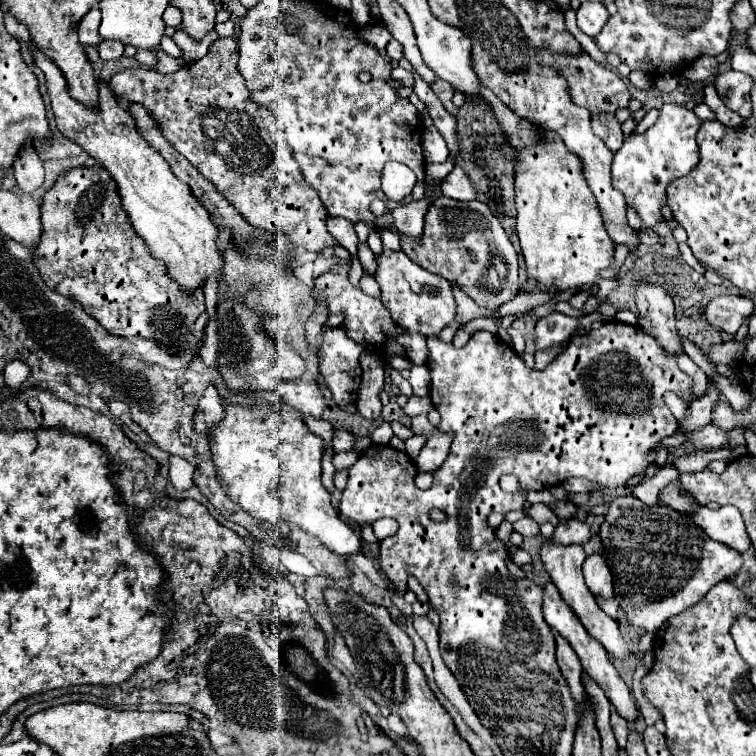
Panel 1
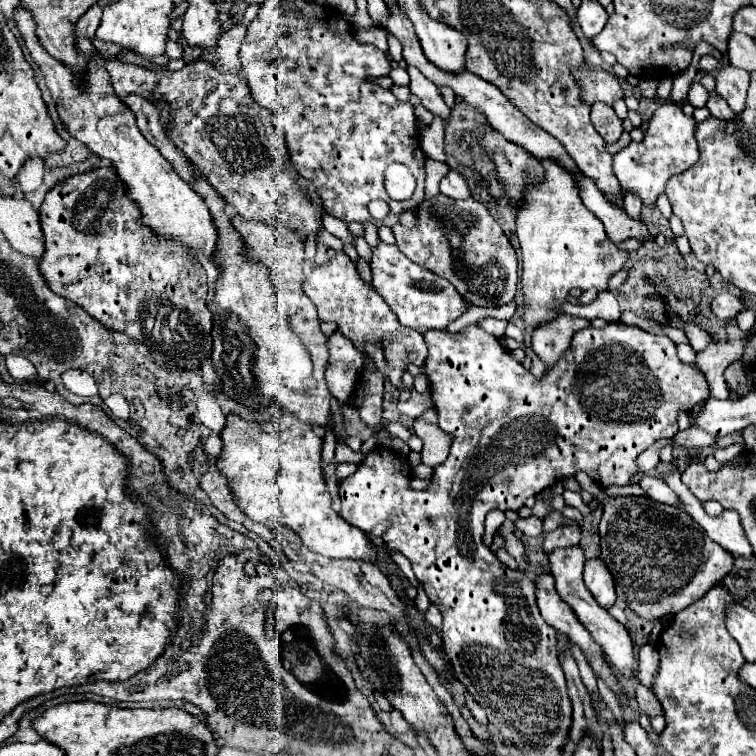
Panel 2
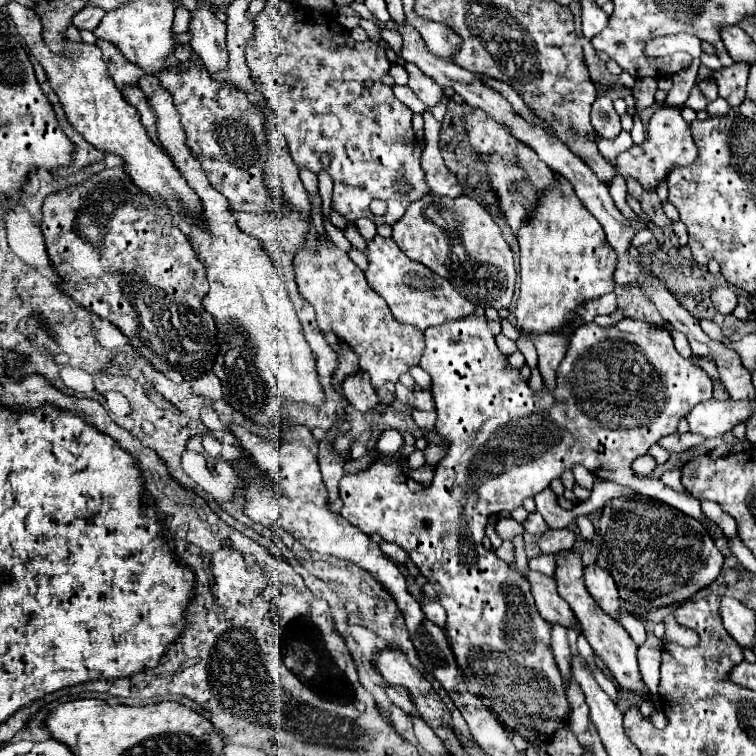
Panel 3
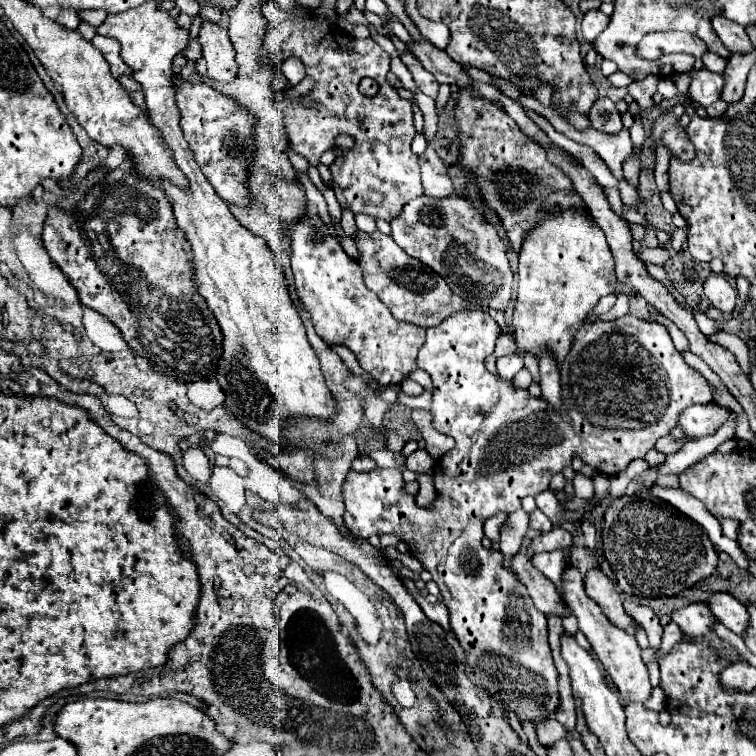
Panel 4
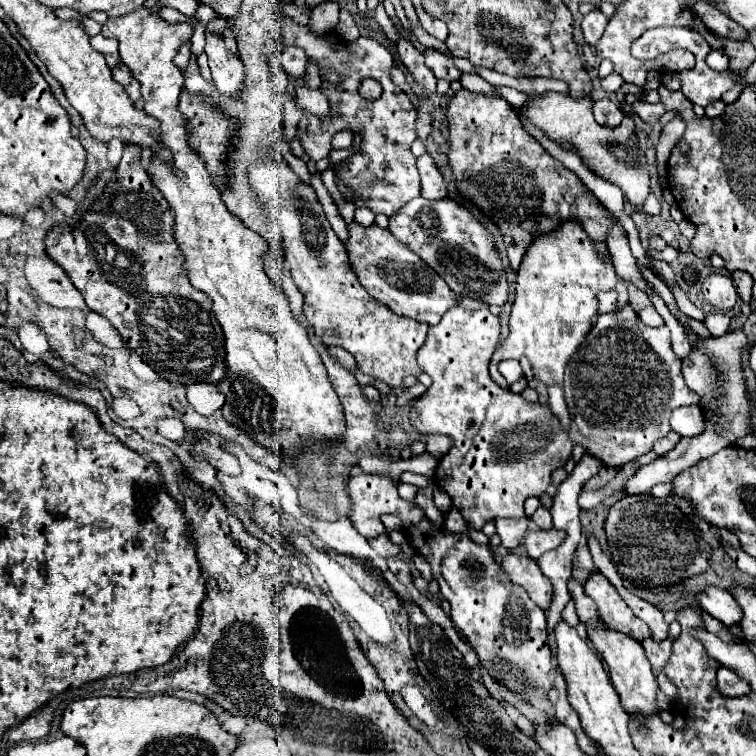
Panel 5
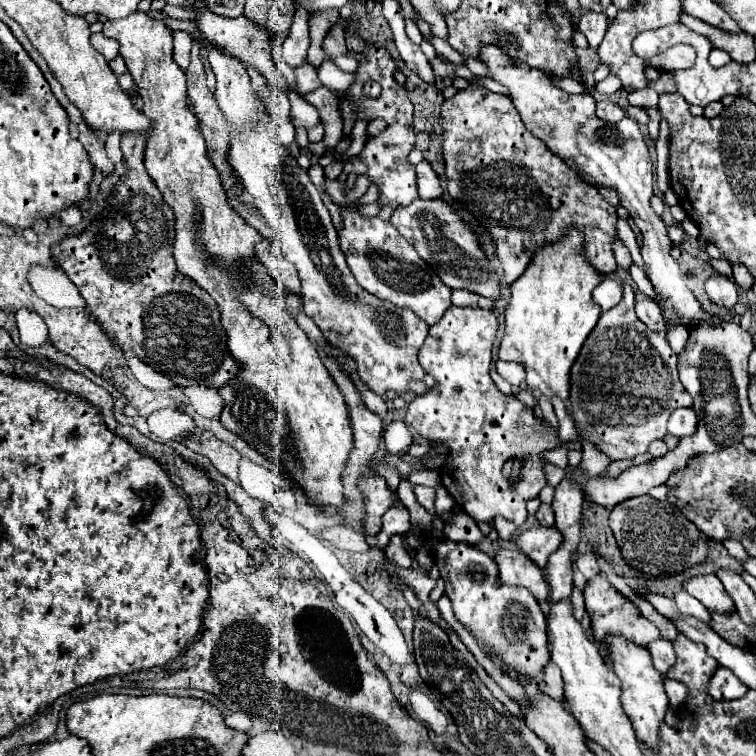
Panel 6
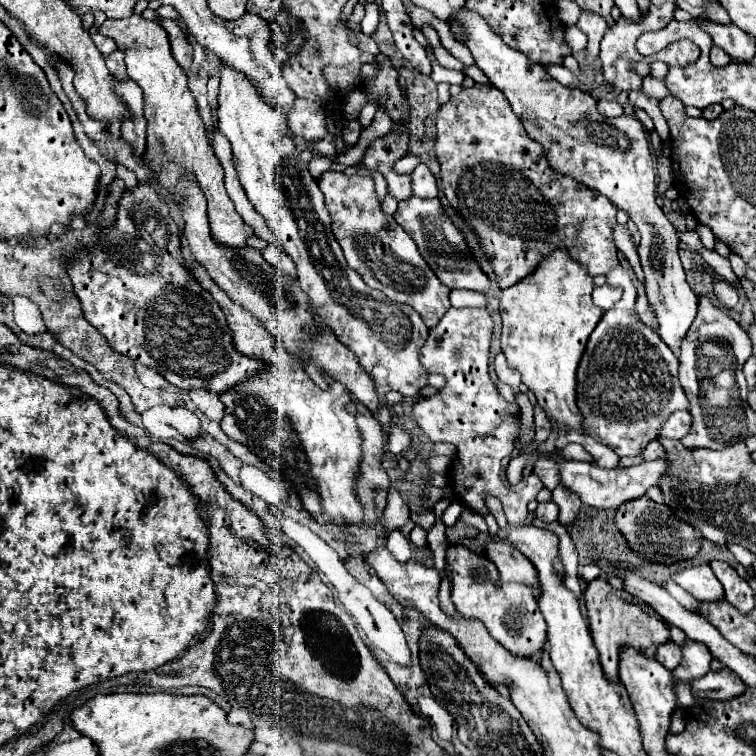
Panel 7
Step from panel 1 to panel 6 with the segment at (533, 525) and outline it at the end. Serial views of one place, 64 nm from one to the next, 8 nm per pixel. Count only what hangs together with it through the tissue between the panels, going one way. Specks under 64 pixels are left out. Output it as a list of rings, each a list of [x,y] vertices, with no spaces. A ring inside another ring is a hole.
[[[540,504],[538,512],[536,512],[536,518],[542,526],[552,526],[554,524],[554,510],[550,504]]]

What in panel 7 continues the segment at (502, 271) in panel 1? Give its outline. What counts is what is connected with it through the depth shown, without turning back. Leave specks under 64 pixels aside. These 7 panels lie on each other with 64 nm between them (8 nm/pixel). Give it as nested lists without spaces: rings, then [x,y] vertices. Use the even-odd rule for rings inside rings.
[[[412,196],[408,200],[400,200],[394,218],[412,236],[422,258],[428,262],[428,266],[434,270],[434,274],[438,276],[438,280],[444,286],[448,286],[452,290],[468,288],[468,290],[478,290],[478,292],[486,292],[490,288],[488,278],[484,276],[480,266],[468,254],[468,246],[466,246],[460,230],[450,222],[450,218],[442,210],[442,204],[438,198],[424,200],[424,198]]]

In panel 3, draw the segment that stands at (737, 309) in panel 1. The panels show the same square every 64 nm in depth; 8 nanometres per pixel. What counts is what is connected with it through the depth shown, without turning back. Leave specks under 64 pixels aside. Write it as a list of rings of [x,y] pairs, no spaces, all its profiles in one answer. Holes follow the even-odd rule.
[[[712,286],[710,298],[718,312],[730,314],[736,308],[736,294],[728,286]]]

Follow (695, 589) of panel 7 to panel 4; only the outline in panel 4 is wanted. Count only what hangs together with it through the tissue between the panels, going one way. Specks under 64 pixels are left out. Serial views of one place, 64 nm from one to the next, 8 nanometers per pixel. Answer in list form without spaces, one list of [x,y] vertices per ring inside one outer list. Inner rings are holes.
[[[712,592],[712,596],[706,600],[706,604],[708,604],[710,612],[716,616],[716,620],[720,620],[732,632],[742,634],[744,626],[748,626],[748,610],[732,594]]]

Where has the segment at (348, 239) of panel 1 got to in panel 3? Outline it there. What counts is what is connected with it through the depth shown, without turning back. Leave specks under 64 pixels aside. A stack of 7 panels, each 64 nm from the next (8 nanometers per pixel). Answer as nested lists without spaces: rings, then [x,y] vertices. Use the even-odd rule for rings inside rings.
[[[321,171],[318,174],[319,194],[322,198],[322,212],[330,221],[333,182],[327,172]]]

